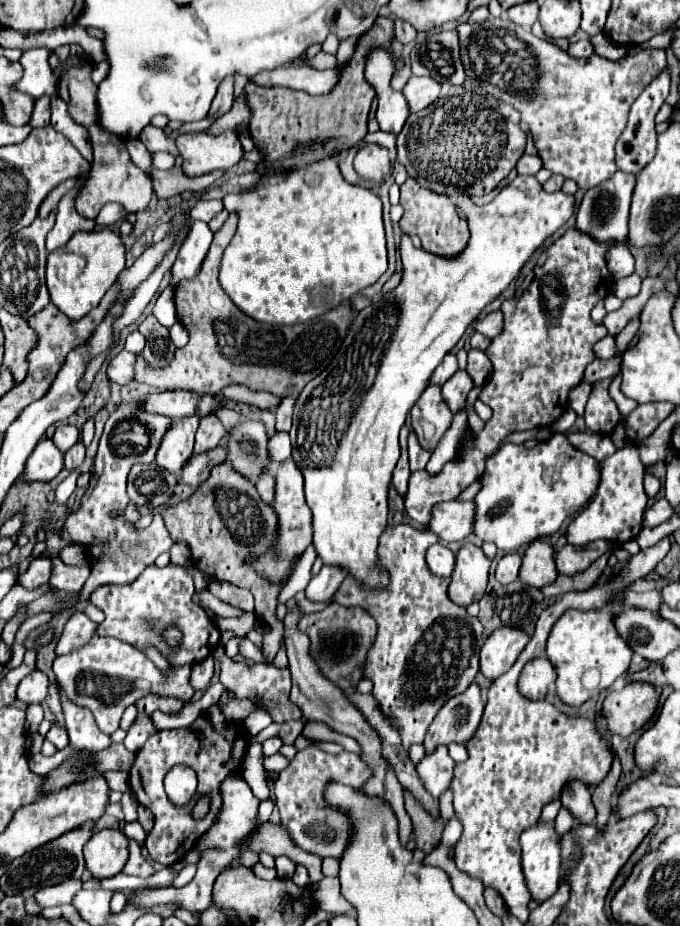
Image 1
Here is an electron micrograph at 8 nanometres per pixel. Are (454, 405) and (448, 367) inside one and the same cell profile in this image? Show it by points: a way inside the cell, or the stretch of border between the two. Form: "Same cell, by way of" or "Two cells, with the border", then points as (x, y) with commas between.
Two cells, with the border (441, 388), (444, 384), (446, 384), (448, 380), (450, 380), (450, 378), (458, 370)

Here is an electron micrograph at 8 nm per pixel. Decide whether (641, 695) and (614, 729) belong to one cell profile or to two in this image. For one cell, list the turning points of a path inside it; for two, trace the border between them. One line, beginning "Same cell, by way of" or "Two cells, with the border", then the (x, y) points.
Same cell, by way of (625, 707)

